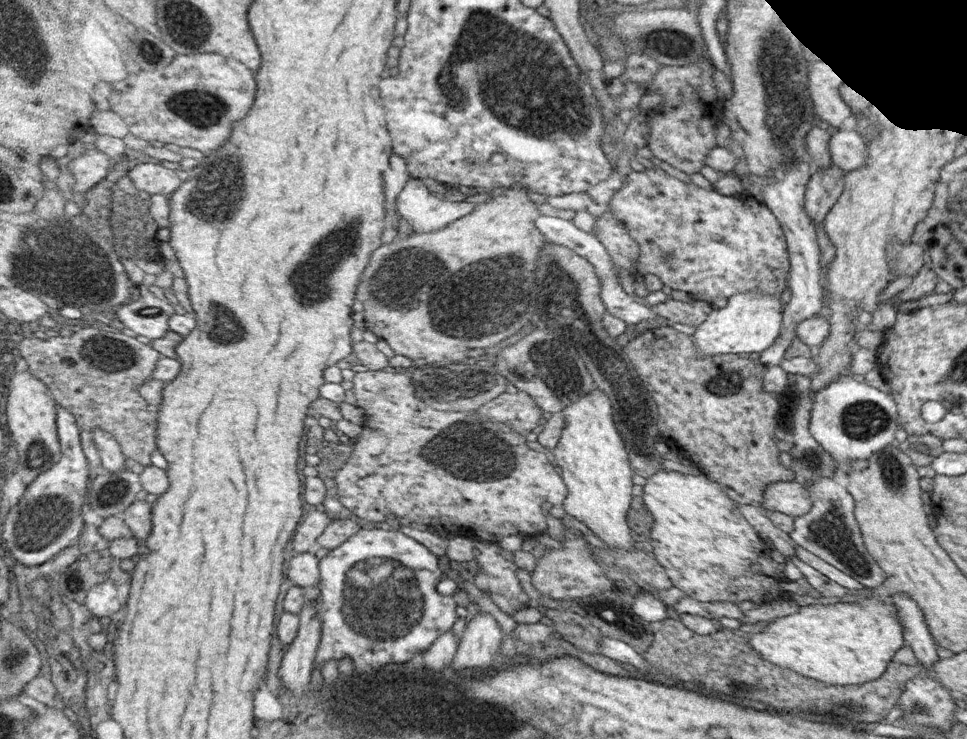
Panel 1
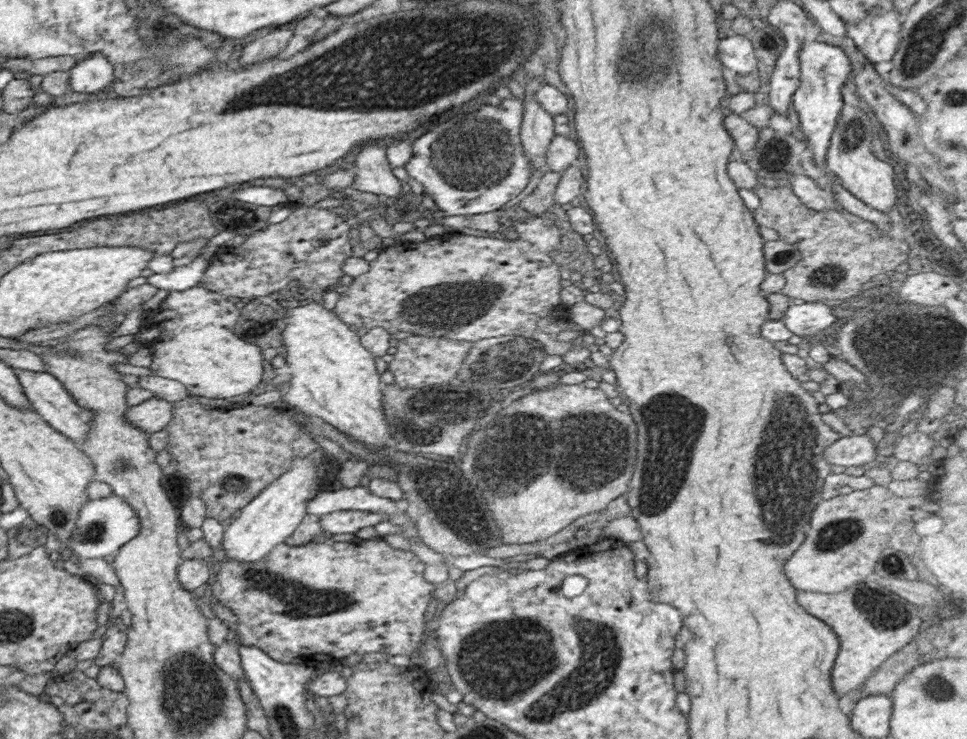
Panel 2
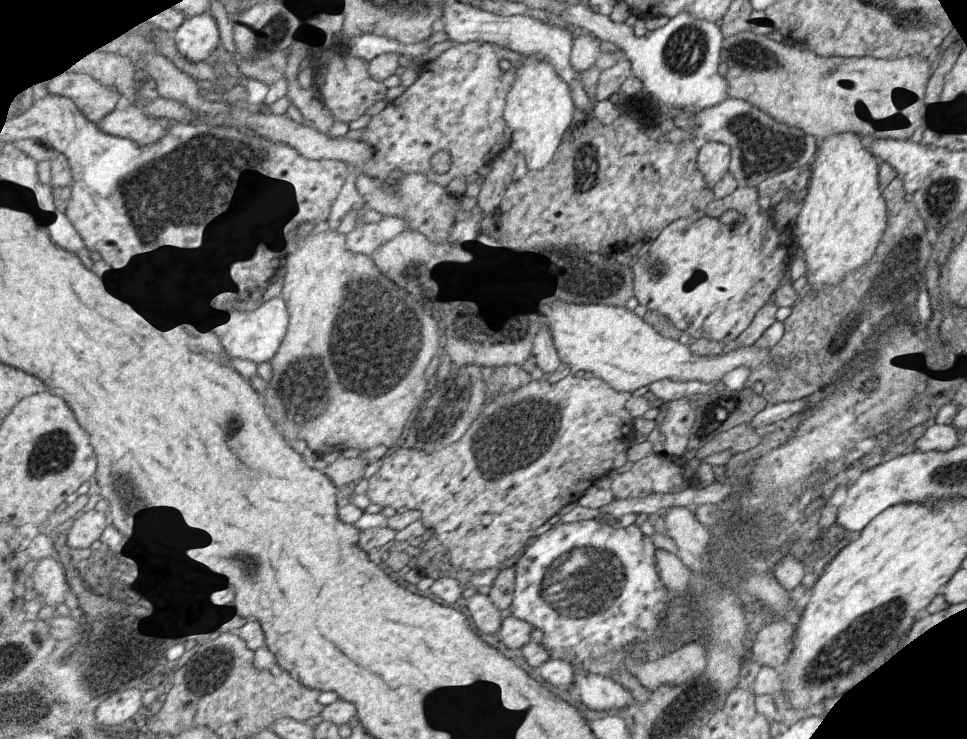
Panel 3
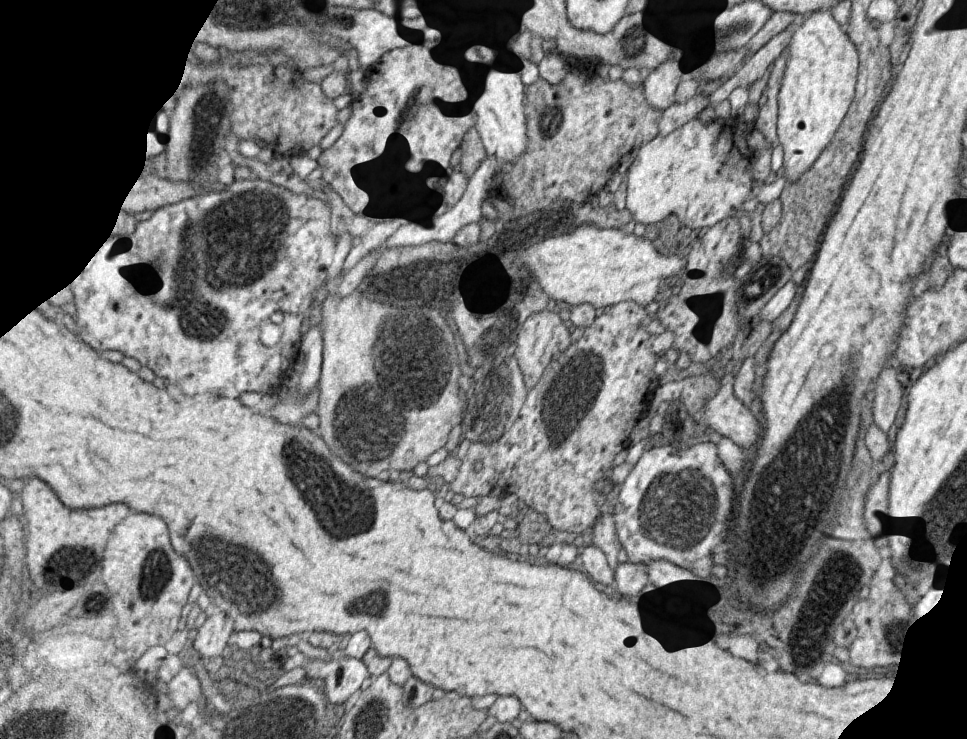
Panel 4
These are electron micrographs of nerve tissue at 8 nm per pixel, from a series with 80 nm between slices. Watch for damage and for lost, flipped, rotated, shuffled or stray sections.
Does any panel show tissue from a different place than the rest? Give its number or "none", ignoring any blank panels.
none

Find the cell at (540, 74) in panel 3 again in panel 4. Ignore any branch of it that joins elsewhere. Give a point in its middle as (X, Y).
(496, 100)

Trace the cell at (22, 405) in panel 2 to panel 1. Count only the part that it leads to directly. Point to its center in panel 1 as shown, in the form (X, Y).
(909, 616)

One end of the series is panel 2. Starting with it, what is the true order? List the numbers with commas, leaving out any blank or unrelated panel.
2, 4, 1, 3

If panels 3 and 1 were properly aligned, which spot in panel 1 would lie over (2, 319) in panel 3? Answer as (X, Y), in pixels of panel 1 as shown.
(290, 0)

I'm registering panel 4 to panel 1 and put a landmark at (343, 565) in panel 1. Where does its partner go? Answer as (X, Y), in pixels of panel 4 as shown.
(636, 538)

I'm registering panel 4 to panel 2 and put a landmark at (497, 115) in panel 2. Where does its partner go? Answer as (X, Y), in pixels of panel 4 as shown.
(696, 550)

